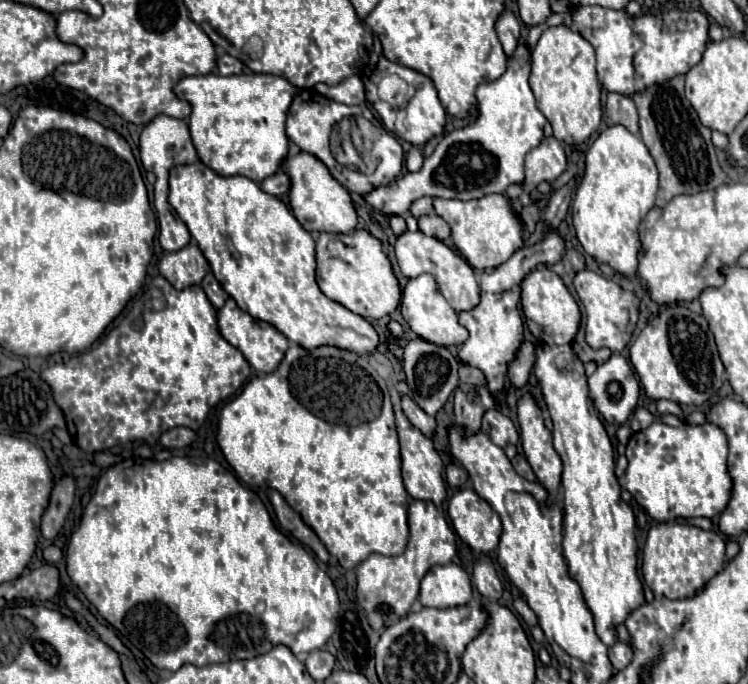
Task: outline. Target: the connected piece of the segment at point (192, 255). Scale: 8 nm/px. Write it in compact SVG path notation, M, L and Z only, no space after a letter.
M188 244L182 250L176 252L168 252L162 256L162 260L158 262L158 270L160 274L176 288L176 290L184 290L188 286L200 284L202 278L208 272L208 262L202 256L198 244Z

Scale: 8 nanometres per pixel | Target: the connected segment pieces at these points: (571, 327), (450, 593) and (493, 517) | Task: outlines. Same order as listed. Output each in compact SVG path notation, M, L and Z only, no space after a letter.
M532 270L522 280L522 312L530 332L544 344L568 344L578 332L580 310L564 282L552 270Z
M456 564L432 566L420 582L418 602L432 608L464 606L472 598L470 576Z
M458 490L448 504L448 516L458 536L472 550L482 554L490 554L496 550L502 534L498 514L474 490Z

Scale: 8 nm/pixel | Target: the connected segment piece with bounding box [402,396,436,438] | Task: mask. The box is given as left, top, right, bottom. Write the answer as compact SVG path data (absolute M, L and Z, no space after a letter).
M408 396L402 398L402 410L406 414L406 418L426 436L426 438L432 438L434 432L436 432L436 420L432 416L426 416L426 412L422 412L414 400L410 400Z

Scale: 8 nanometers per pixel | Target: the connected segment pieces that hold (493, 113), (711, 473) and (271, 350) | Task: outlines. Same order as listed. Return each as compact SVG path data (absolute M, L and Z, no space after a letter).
M520 44L508 60L508 70L498 80L478 86L476 98L480 116L476 122L444 136L434 148L434 154L424 160L420 172L408 172L388 186L372 188L364 200L376 212L386 216L402 216L420 196L474 200L492 192L502 194L510 184L522 184L526 152L542 142L542 132L546 126L546 116L536 106L526 72L530 76L530 48Z
M654 422L644 432L632 434L626 446L628 468L618 478L634 500L658 522L674 518L718 516L730 500L730 474L726 472L728 444L724 432L716 424L682 424L672 428Z
M228 298L226 304L218 310L218 326L222 338L226 338L234 348L238 348L244 354L244 358L250 362L250 366L258 372L276 370L276 366L284 358L284 352L288 350L288 338L278 328L274 328L268 322L252 318L248 312L240 310L232 298Z

